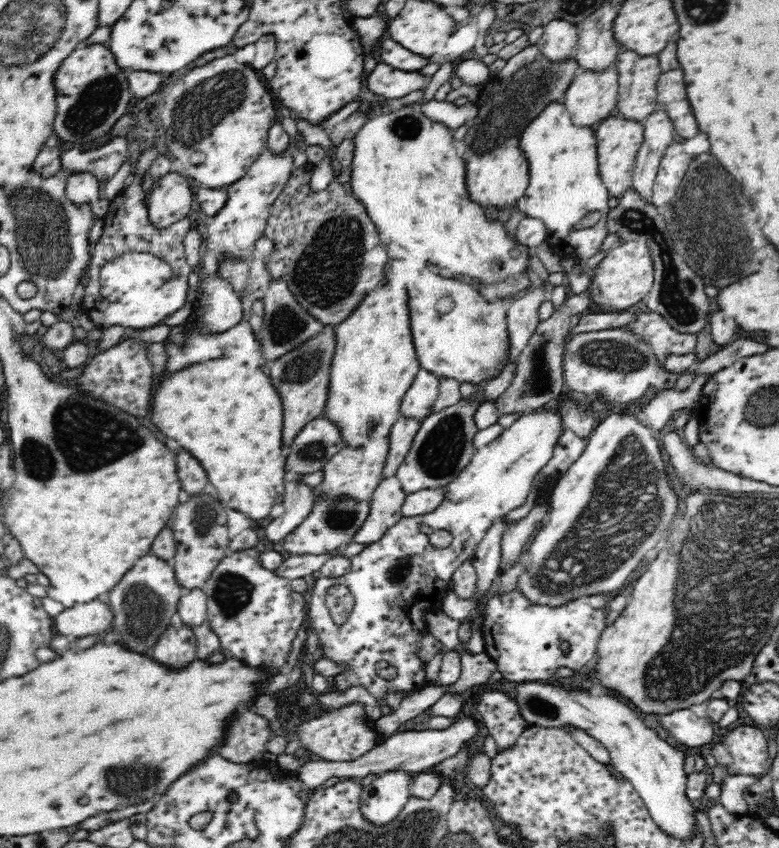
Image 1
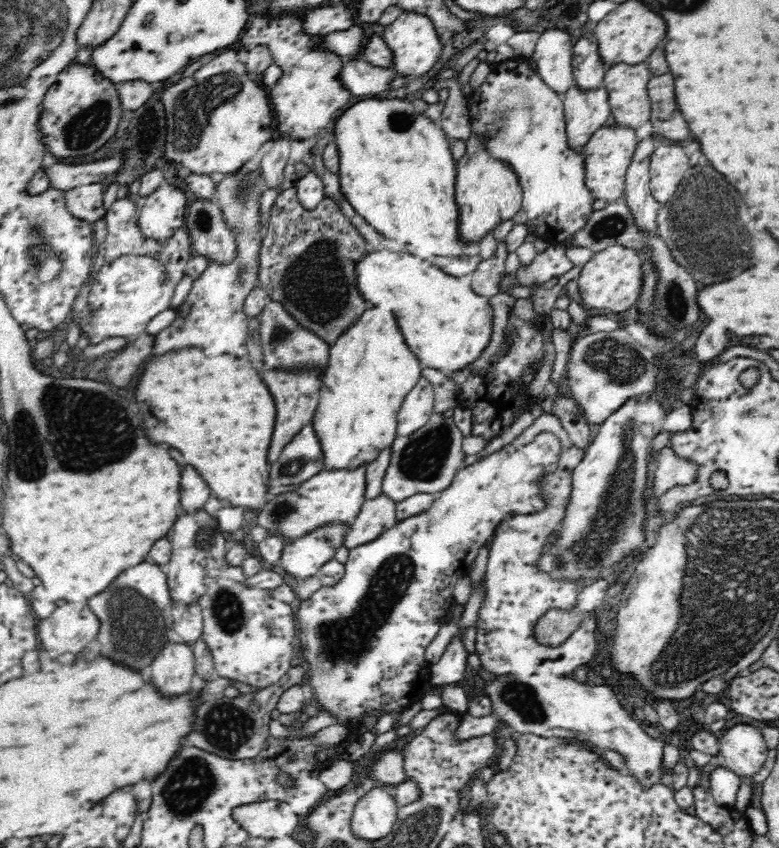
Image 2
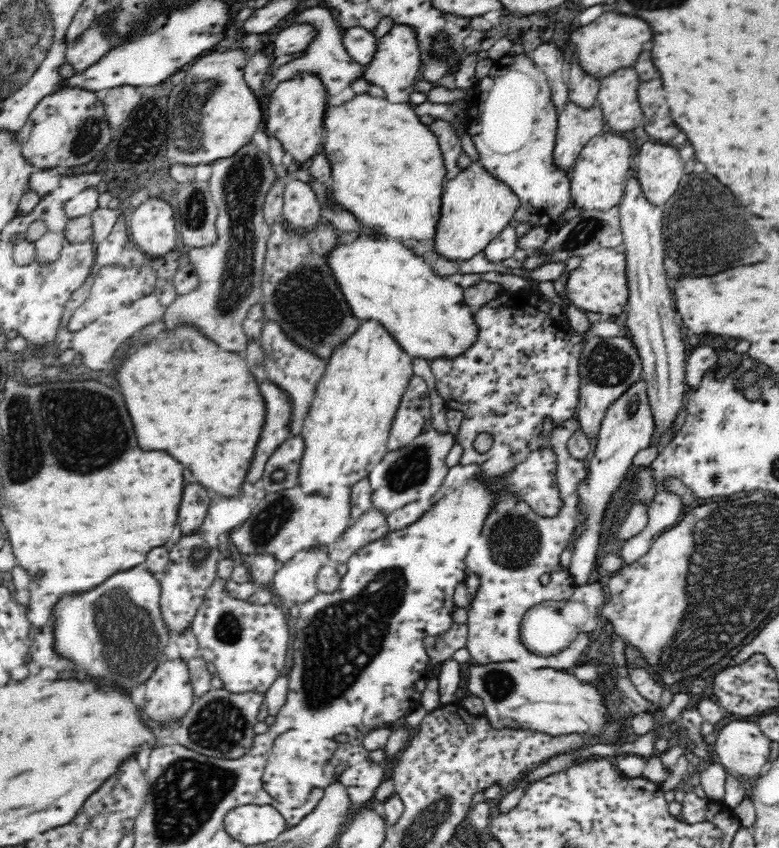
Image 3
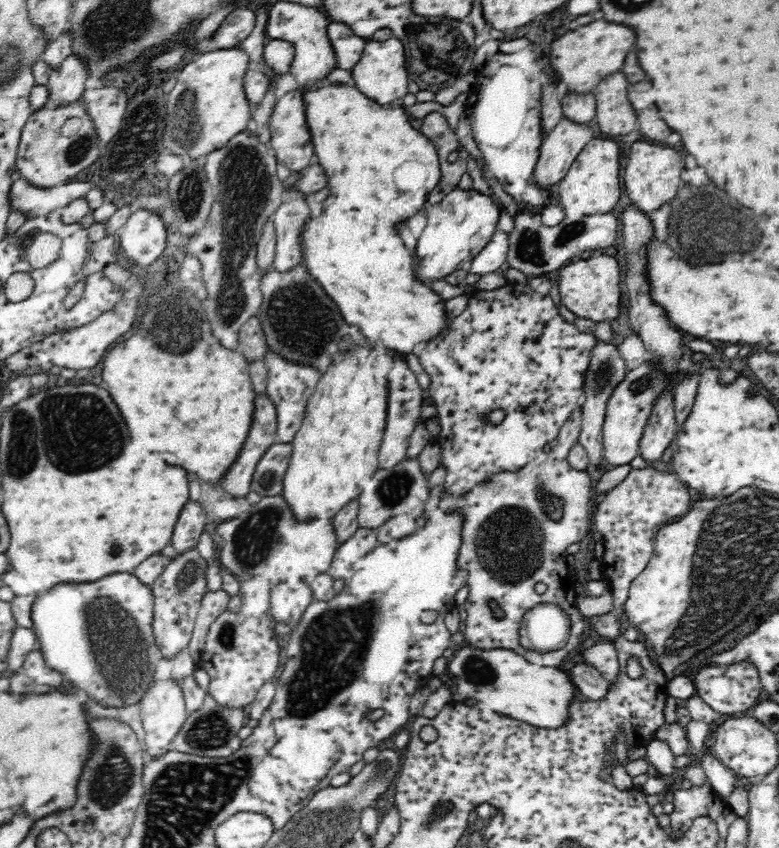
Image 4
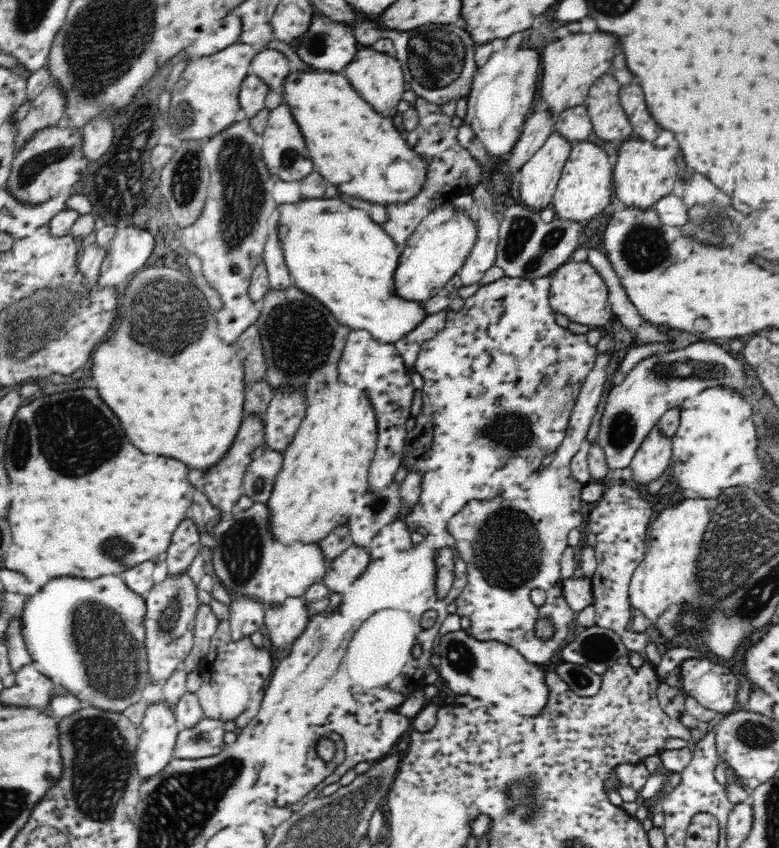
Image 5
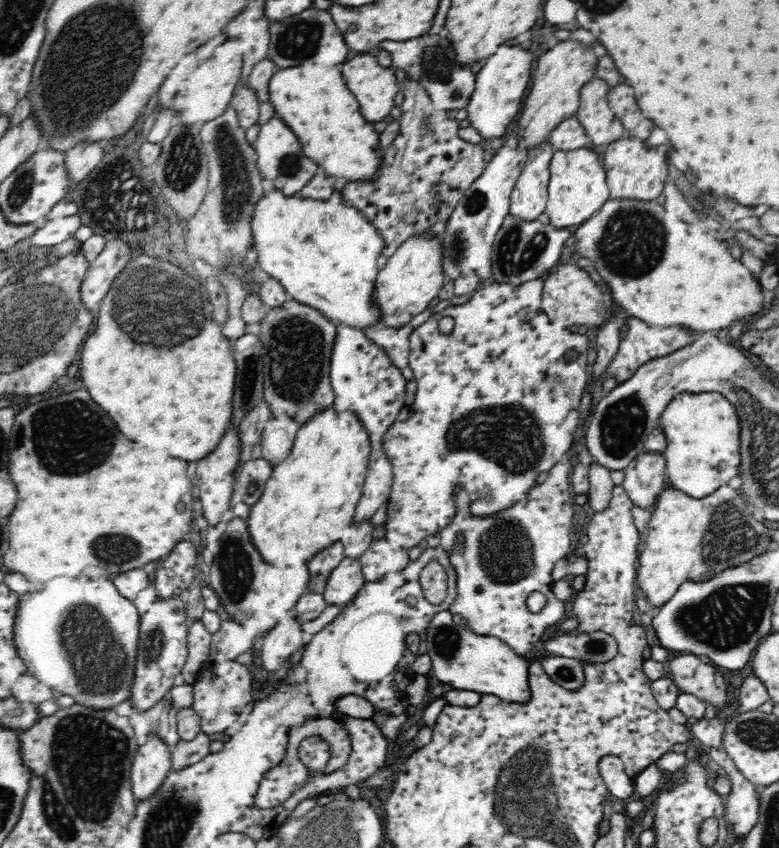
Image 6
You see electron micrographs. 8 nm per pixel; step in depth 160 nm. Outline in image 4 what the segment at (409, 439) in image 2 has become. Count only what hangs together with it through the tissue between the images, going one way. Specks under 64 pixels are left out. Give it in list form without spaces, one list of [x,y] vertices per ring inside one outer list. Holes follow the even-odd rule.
[[[404,457],[393,469],[377,469],[364,484],[363,492],[358,498],[359,508],[357,522],[360,530],[376,530],[390,518],[407,514],[413,520],[423,516],[429,489],[426,476],[420,471],[416,458]]]

